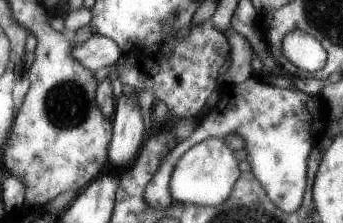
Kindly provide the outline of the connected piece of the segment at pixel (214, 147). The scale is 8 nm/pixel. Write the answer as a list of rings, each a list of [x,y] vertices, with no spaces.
[[[209,137],[183,154],[171,175],[169,190],[174,203],[214,207],[224,203],[240,178],[239,161],[225,143],[225,137]]]

